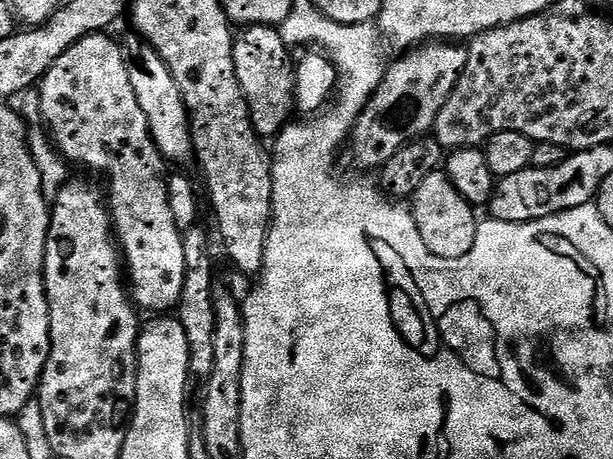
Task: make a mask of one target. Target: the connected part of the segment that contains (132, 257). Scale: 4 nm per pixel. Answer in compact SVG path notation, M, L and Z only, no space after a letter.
M93 34L84 36L72 46L52 66L47 74L40 79L38 91L41 100L41 121L46 129L47 135L55 145L56 151L64 158L69 165L81 164L84 168L89 168L92 172L104 172L108 179L108 188L106 187L106 204L110 209L114 235L118 241L118 247L122 253L123 263L126 265L126 287L130 293L130 299L137 309L152 312L148 314L168 314L168 312L177 307L180 303L182 286L184 285L184 275L186 274L186 258L184 257L184 237L174 226L174 214L170 210L170 198L168 197L168 182L165 173L160 173L166 168L166 161L156 148L156 143L152 141L150 126L146 122L146 114L142 114L142 106L138 106L138 98L134 98L134 86L130 86L130 78L126 74L126 62L124 54L119 43L116 44L108 37L108 34Z

